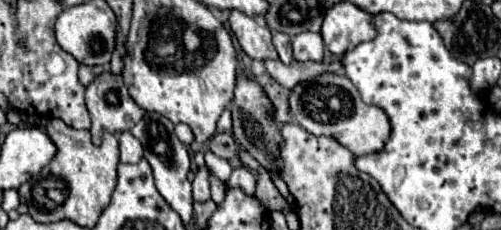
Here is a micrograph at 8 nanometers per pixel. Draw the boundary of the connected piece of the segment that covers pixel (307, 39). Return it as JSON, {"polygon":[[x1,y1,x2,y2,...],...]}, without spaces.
{"polygon":[[306,31,296,35,292,41,292,49,296,61,322,61,324,57,324,41,320,33]]}

